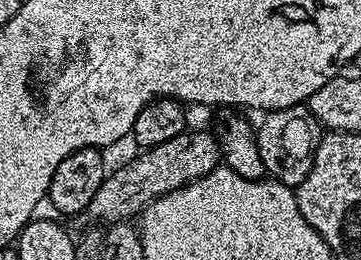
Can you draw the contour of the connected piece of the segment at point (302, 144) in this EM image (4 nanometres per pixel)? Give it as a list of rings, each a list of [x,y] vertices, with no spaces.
[[[303,104],[266,111],[262,118],[263,123],[258,123],[255,139],[264,171],[276,182],[283,182],[288,188],[298,188],[305,176],[309,176],[314,152],[319,147],[321,127],[318,120]]]

